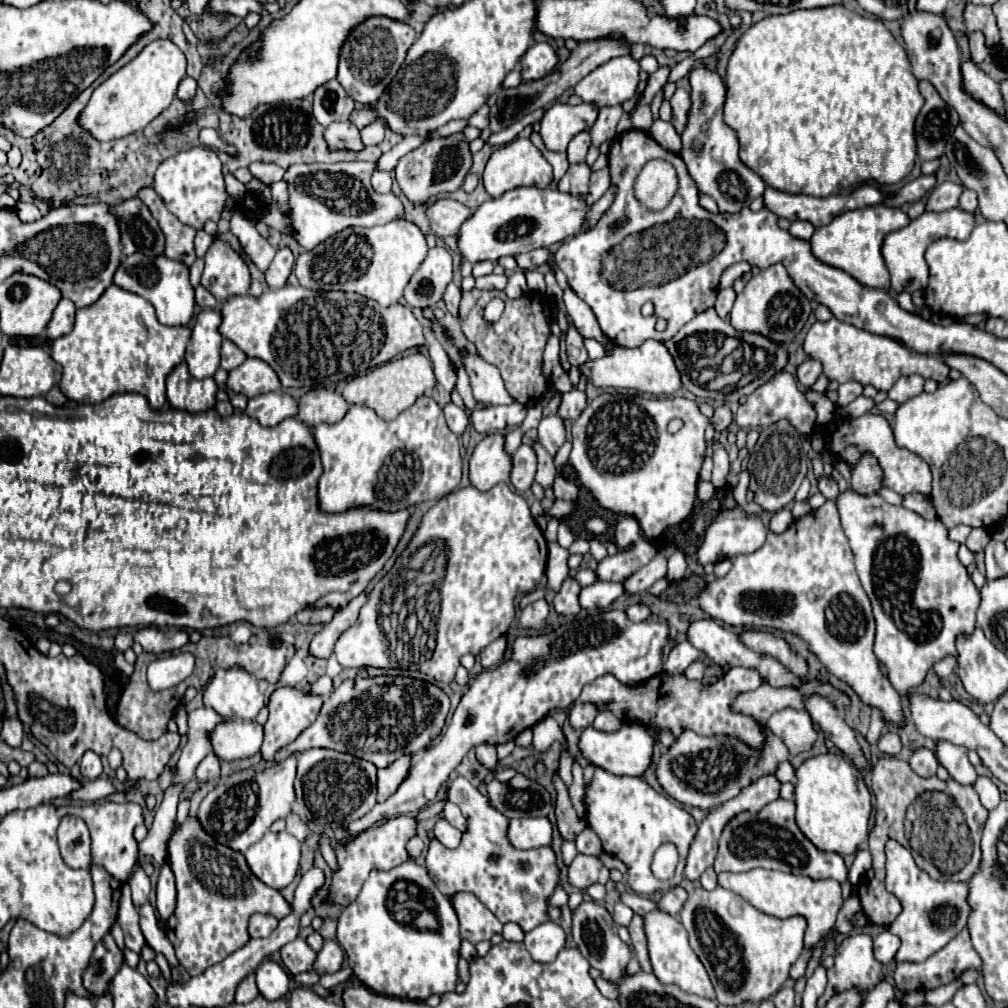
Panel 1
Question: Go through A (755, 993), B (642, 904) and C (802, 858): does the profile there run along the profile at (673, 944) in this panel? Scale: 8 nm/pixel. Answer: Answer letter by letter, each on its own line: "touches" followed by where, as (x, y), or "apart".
A: touches (697, 957)
B: touches (650, 912)
C: apart

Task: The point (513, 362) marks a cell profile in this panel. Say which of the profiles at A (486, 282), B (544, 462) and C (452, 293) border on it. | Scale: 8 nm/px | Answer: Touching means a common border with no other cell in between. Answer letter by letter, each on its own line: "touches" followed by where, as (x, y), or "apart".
A: touches (488, 289)
B: apart
C: touches (458, 306)

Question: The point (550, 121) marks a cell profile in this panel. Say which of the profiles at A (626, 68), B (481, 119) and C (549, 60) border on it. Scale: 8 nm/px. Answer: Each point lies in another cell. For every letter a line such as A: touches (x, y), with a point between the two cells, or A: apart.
A: touches (591, 103)
B: apart
C: apart

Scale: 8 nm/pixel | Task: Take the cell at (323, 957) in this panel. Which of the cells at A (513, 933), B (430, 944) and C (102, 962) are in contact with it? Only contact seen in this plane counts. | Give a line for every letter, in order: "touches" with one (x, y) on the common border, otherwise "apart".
A: apart
B: touches (342, 949)
C: apart

